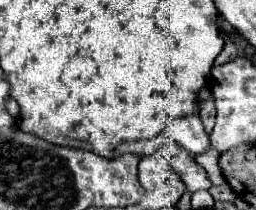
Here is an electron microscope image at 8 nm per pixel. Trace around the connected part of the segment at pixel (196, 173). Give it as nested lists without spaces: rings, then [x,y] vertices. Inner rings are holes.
[[[166,143],[158,151],[168,161],[168,165],[182,177],[188,191],[194,193],[198,189],[210,189],[212,183],[204,167],[200,167],[184,147],[178,147],[178,143]]]

